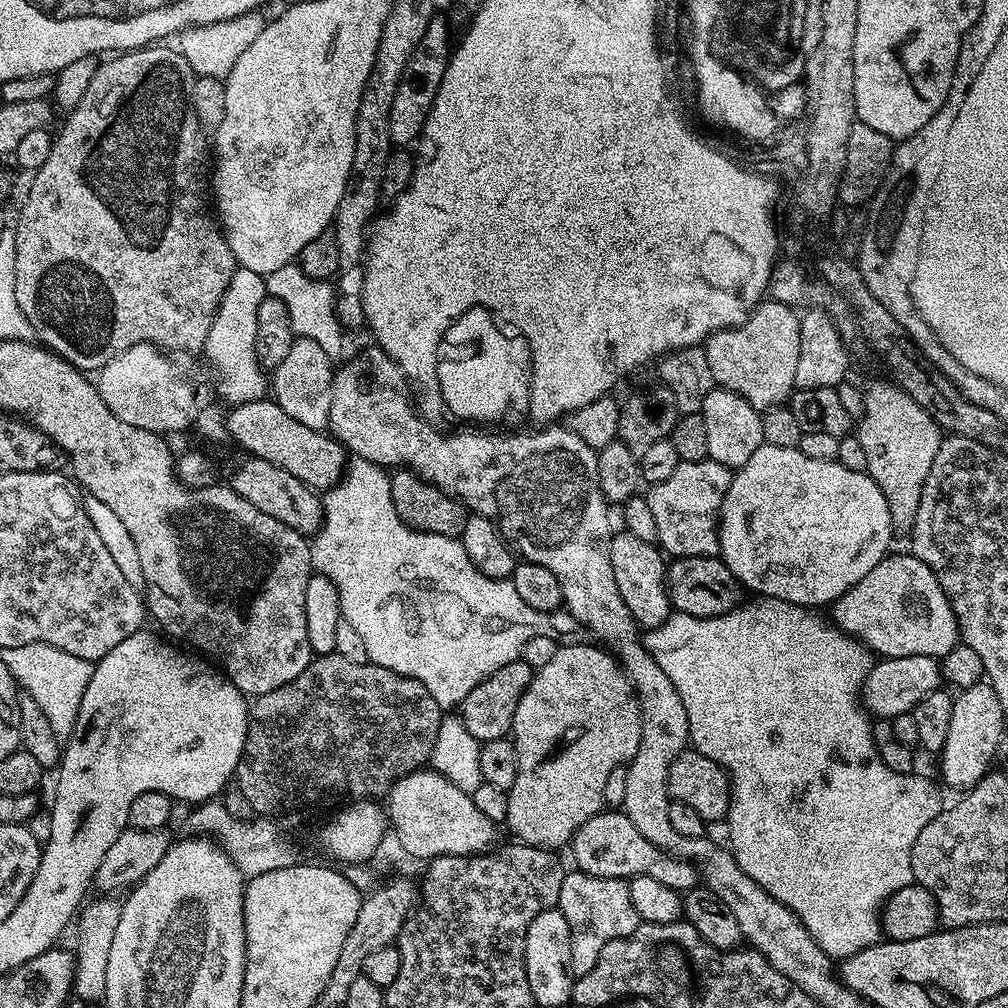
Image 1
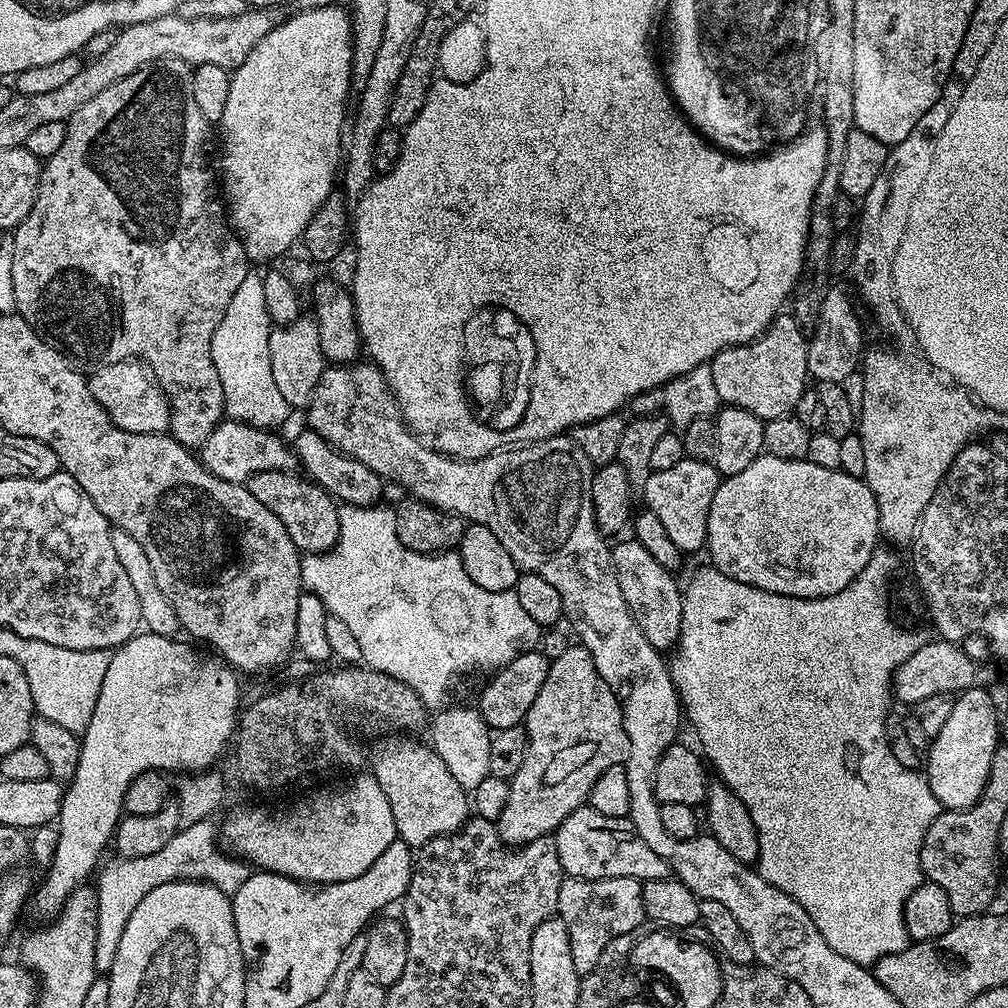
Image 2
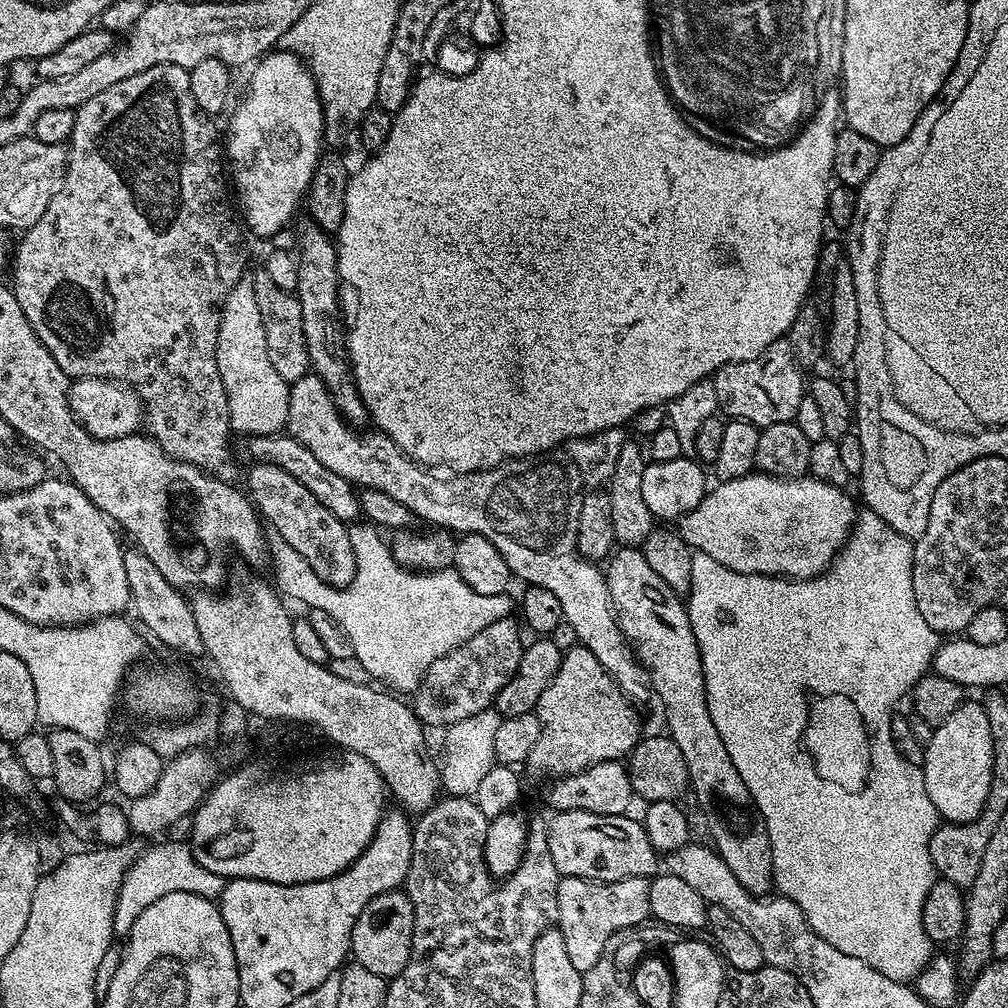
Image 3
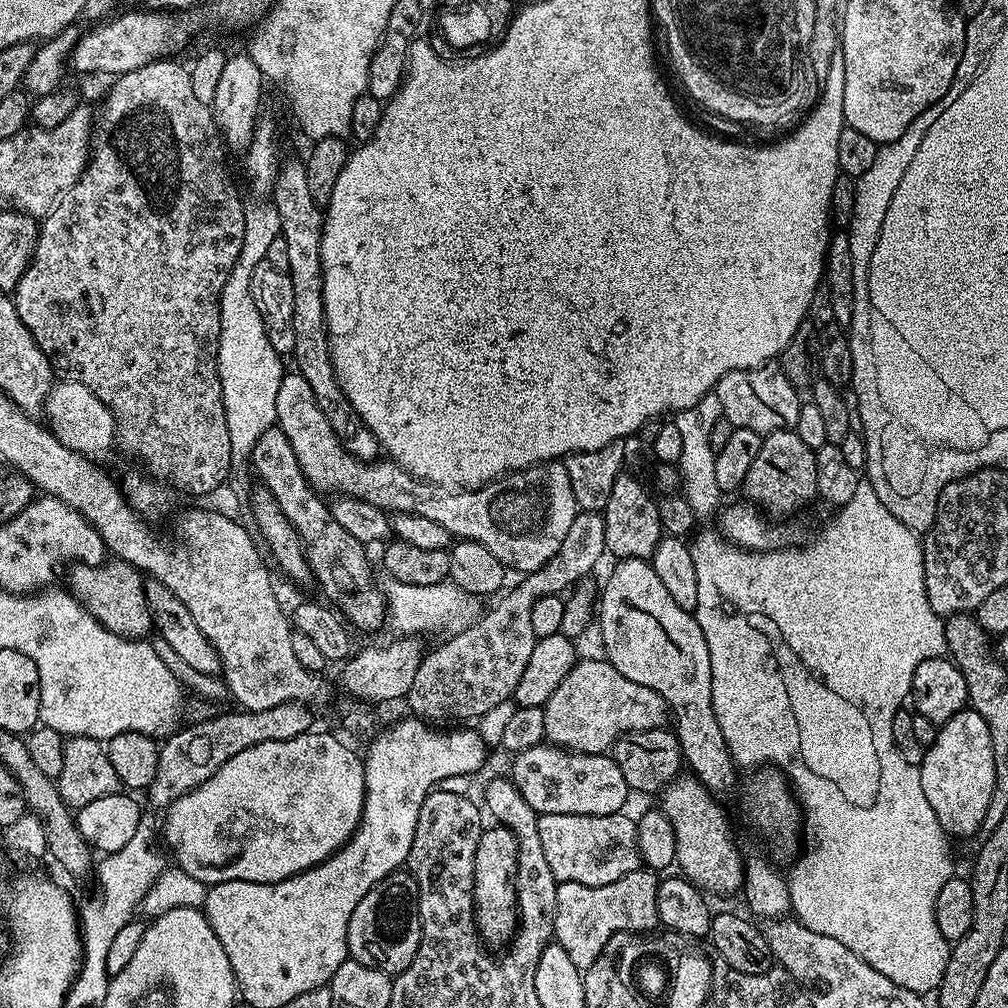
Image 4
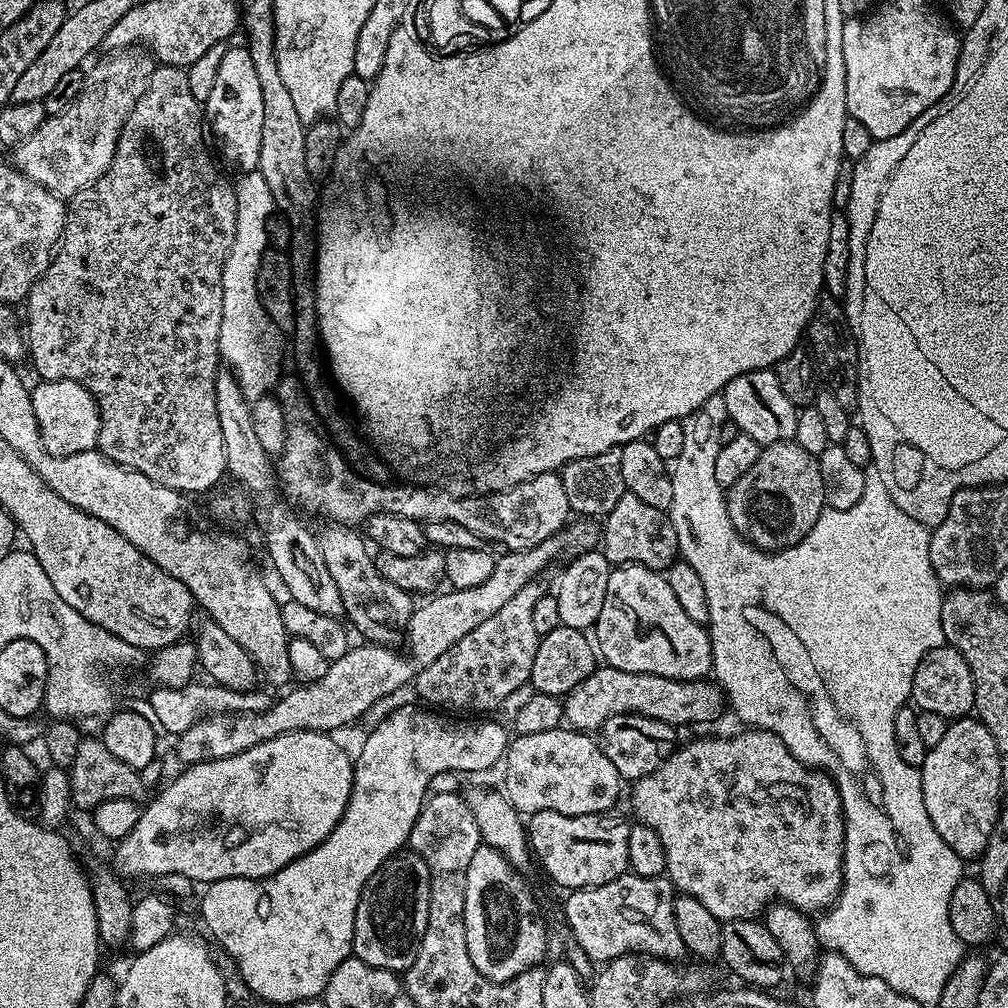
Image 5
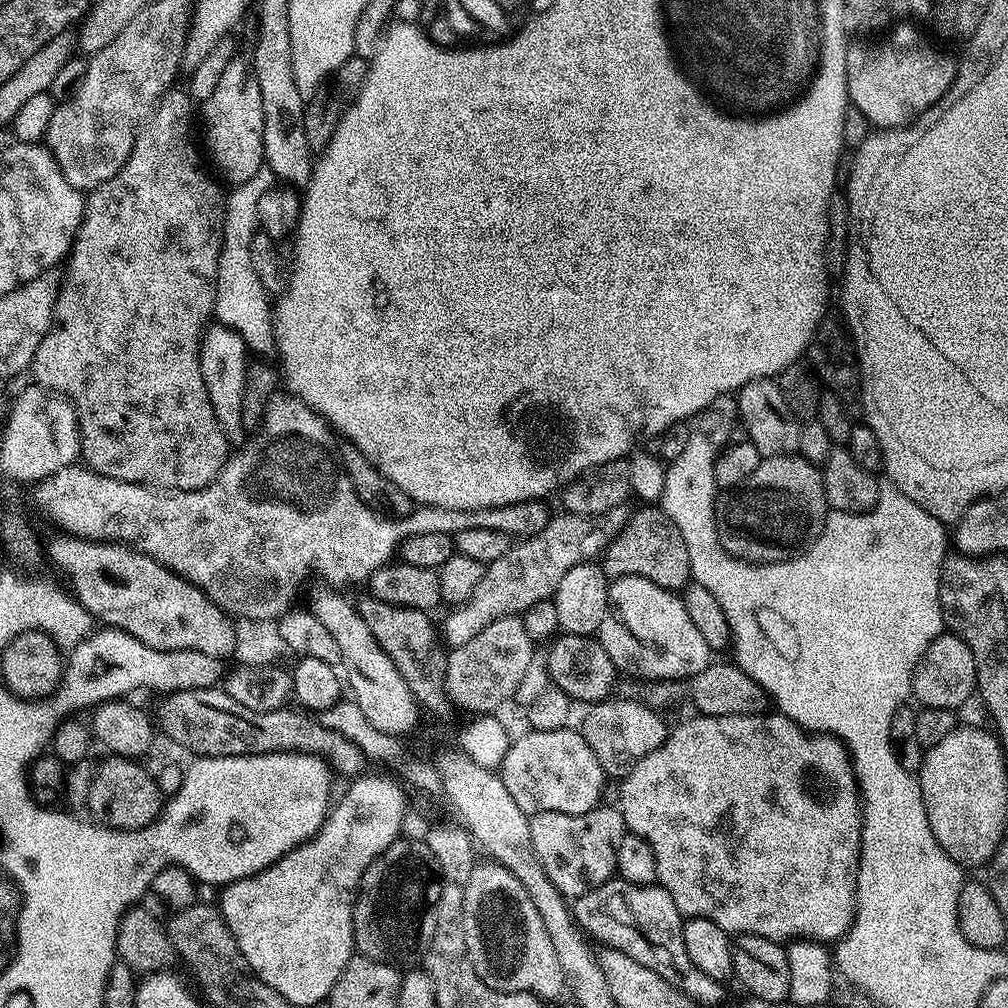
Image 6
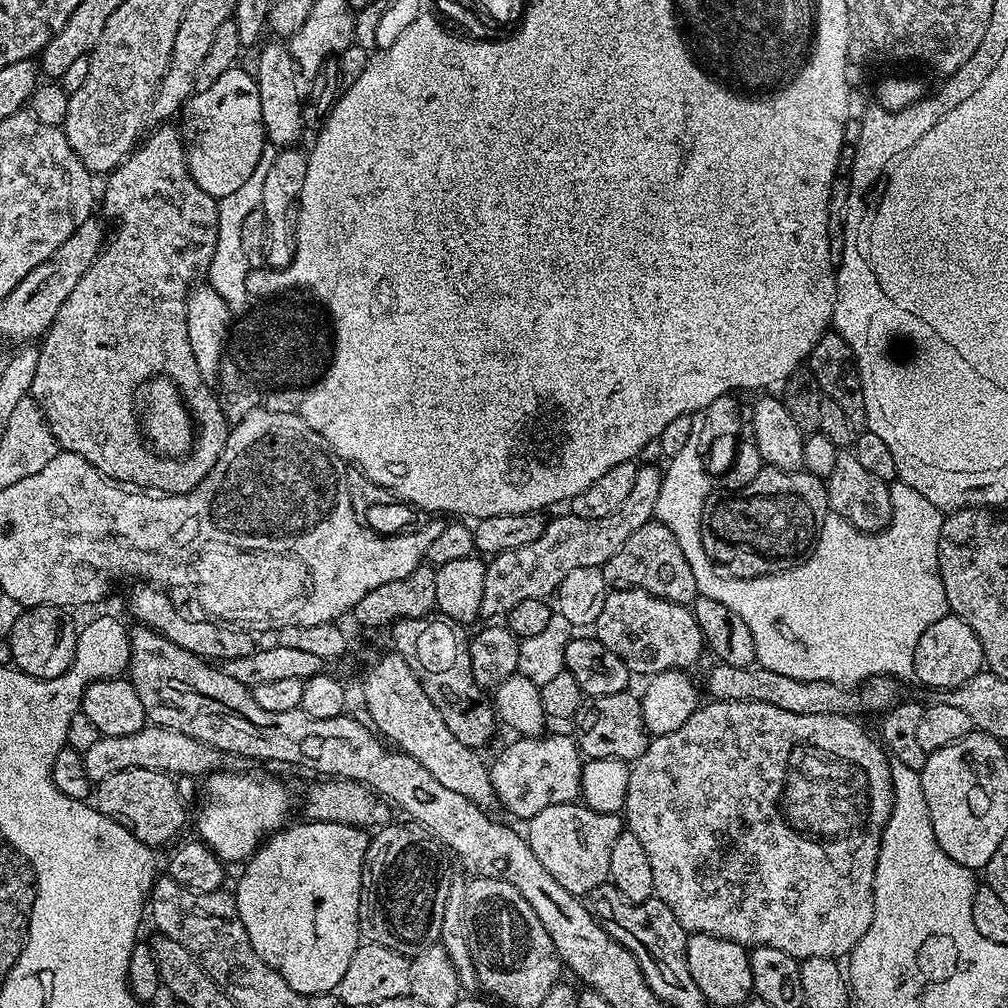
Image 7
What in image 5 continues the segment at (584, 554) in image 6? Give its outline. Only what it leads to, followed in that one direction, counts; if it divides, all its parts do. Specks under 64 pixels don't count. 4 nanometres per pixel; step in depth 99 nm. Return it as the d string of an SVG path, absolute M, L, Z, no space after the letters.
M576 518L565 524L563 528L559 528L553 536L546 538L546 542L542 542L536 548L528 548L525 552L505 551L504 557L501 555L497 559L490 578L486 578L482 586L470 586L470 590L452 588L445 596L436 594L425 599L428 601L421 608L419 605L413 611L406 629L408 650L416 667L423 668L430 665L436 658L446 654L452 646L465 638L466 634L470 634L472 630L482 625L482 622L489 621L518 590L522 590L528 583L535 581L540 576L539 572L547 564L552 564L555 560L569 562L576 556L597 551L601 544L601 525L592 518Z

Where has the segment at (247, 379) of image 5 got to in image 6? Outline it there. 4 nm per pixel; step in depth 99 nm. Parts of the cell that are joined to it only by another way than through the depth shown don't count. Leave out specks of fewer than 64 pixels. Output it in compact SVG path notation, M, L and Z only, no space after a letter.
M261 170L246 183L235 185L231 189L233 192L227 193L224 237L218 258L215 319L238 333L253 353L273 351L274 348L272 334L274 308L270 303L269 293L264 291L258 278L258 270L254 270L254 262L250 259L250 242L254 242L254 234L258 231L256 203L261 194L267 192L273 184L273 177L267 171Z

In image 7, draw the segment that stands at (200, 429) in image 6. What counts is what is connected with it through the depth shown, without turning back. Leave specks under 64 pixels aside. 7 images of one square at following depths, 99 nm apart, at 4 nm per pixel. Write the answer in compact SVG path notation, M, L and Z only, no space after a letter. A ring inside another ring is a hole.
M172 126L157 127L160 129L107 177L104 208L120 223L120 229L113 236L111 233L106 247L90 270L82 274L70 298L62 302L62 310L58 310L54 322L39 341L38 370L34 370L30 396L40 407L57 445L65 452L86 458L105 480L152 494L184 496L194 490L194 486L214 470L218 458L222 458L230 417L220 405L219 395L204 381L194 362L186 322L189 291L207 273L213 257L220 206L218 200L206 194L191 177L181 134L175 127L168 127ZM161 374L167 374L178 387L193 421L200 428L208 428L208 432L201 431L195 437L190 451L179 458L154 452L145 437L140 437L140 428L136 425L136 387Z

